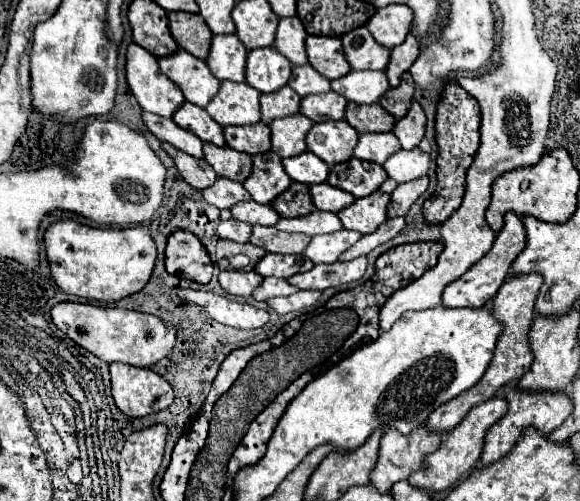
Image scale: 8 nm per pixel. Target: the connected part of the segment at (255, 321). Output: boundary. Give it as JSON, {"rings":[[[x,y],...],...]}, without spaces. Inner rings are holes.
{"rings":[[[181,289],[179,297],[189,301],[189,303],[199,303],[207,305],[207,313],[229,327],[239,327],[239,329],[257,329],[263,327],[269,321],[269,313],[265,309],[257,309],[249,303],[239,303],[231,301],[227,297],[215,295],[211,291],[197,291],[197,289]]]}

